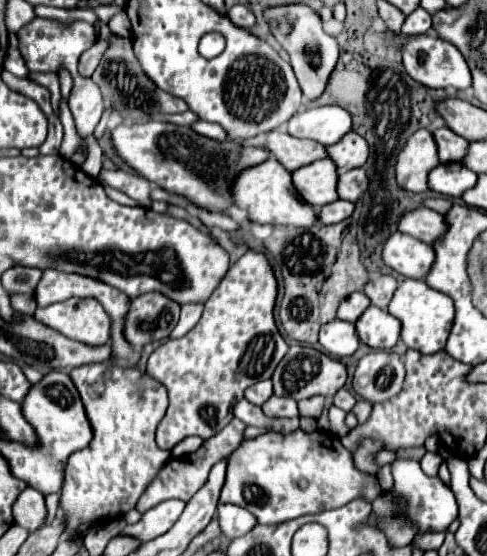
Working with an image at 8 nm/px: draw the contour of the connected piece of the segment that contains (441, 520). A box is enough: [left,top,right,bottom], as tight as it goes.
[392,460,458,534]

